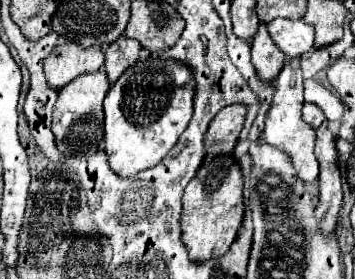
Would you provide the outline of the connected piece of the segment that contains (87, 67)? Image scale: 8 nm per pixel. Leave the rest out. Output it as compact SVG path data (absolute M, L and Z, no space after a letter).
M61 43L57 45L49 57L45 59L45 79L47 85L55 91L61 91L67 81L77 79L83 73L93 73L103 65L103 51L105 49L83 49L81 45Z

